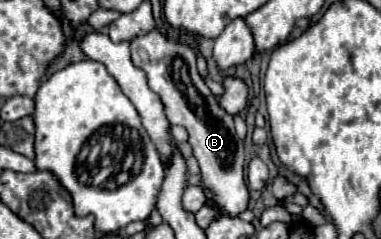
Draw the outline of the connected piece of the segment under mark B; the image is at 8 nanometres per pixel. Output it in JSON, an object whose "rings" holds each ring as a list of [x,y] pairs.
{"rings":[[[152,29],[150,33],[134,37],[130,41],[130,49],[132,49],[134,65],[140,67],[146,73],[150,89],[160,95],[160,99],[166,107],[166,115],[168,115],[170,123],[172,125],[182,125],[190,133],[190,145],[194,147],[194,155],[200,163],[202,181],[214,193],[214,201],[224,211],[228,211],[230,215],[238,215],[240,211],[244,211],[248,207],[248,187],[246,187],[246,181],[244,181],[244,145],[242,145],[240,137],[234,131],[232,115],[226,113],[220,107],[220,101],[212,95],[212,91],[206,87],[204,79],[200,77],[200,73],[196,69],[196,55],[192,53],[192,49],[188,45],[170,43],[158,29]]]}

